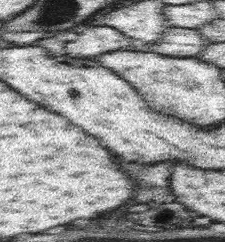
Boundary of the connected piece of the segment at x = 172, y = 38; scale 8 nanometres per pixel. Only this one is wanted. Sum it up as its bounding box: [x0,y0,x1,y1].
[152,26,208,57]

